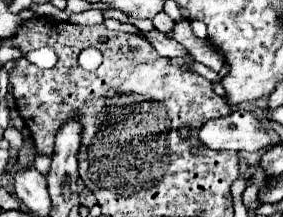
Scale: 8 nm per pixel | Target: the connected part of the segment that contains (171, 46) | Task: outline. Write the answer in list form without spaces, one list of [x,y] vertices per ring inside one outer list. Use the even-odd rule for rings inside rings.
[[[154,30],[154,32],[142,32],[142,36],[158,50],[160,56],[166,58],[186,58],[188,52],[182,44],[178,44],[174,38],[166,38],[162,32]]]

